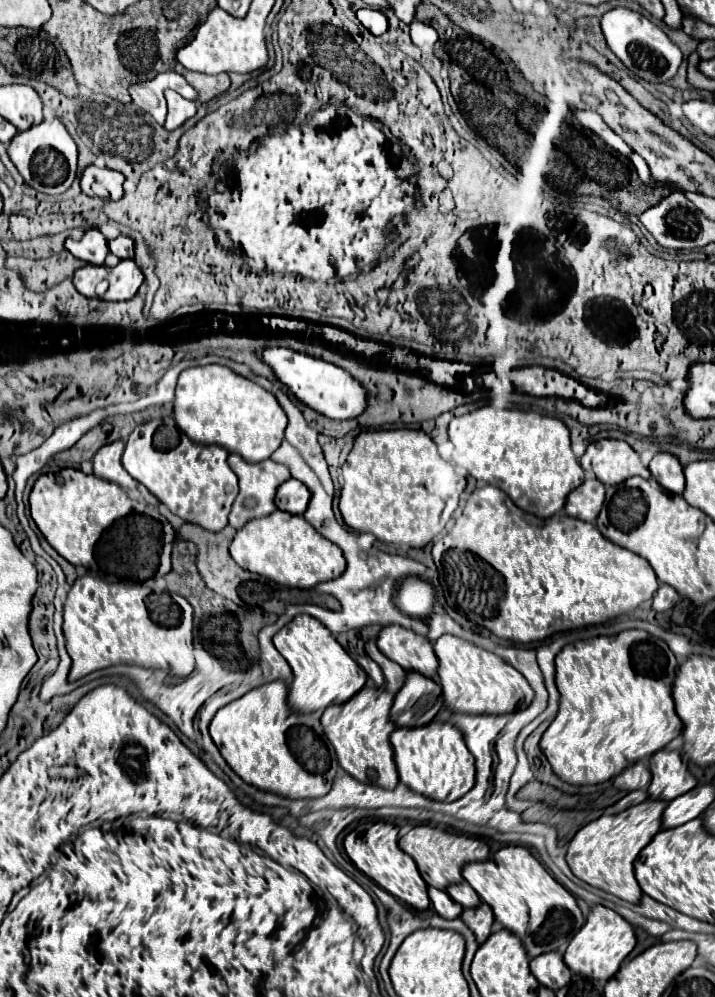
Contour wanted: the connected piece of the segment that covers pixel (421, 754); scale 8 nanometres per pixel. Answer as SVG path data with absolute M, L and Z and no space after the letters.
M432 721L426 727L396 729L390 739L400 781L412 791L434 801L456 801L474 787L474 757L464 743L464 735L452 723Z

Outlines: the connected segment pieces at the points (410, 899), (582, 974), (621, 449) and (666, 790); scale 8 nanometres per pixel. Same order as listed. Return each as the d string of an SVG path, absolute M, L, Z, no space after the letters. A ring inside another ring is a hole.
M376 821L376 823L362 823L356 829L352 829L344 837L344 851L350 857L350 861L370 879L374 879L380 887L388 889L390 895L400 899L402 903L414 907L414 909L426 909L428 907L428 895L426 885L416 869L416 863L412 857L408 857L404 851L398 849L398 827L392 823Z
M594 905L586 917L584 927L580 931L576 931L570 945L566 947L564 963L571 971L573 981L587 977L608 981L614 977L620 963L634 949L634 945L636 945L636 937L634 937L632 925L626 919L622 919L618 913L614 913L612 909Z
M600 439L590 443L580 457L580 465L604 485L616 485L634 475L644 479L650 477L650 471L642 465L638 453L620 439Z
M660 749L650 759L650 771L652 771L652 783L648 787L650 799L672 801L674 797L690 791L696 785L696 779L690 775L688 767L680 757L680 751Z

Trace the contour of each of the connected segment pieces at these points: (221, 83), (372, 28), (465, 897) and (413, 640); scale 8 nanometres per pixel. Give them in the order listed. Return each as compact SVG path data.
M180 73L186 81L198 91L198 101L206 103L212 97L224 93L230 87L230 79L226 73L220 75L204 75L204 73Z
M370 7L358 9L358 11L356 11L356 19L358 19L372 35L382 35L382 33L386 33L386 29L388 29L388 19L386 19L384 13L378 11L378 9L370 9Z
M468 883L448 885L446 893L448 893L456 903L460 903L462 907L476 907L476 905L480 903L480 897L476 895L476 891L474 891Z
M388 625L380 631L376 645L390 661L398 663L404 671L416 671L438 681L438 657L426 637L400 625Z

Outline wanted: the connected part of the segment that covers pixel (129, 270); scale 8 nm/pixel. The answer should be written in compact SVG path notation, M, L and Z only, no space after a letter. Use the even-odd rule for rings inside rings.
M124 259L116 267L108 267L108 281L110 289L106 291L106 301L128 301L136 295L138 287L144 281L140 267L134 259Z

